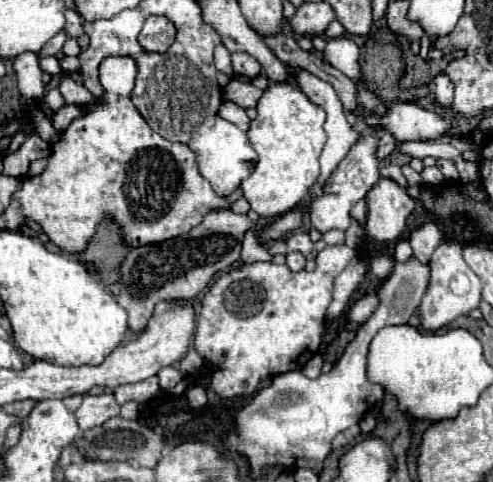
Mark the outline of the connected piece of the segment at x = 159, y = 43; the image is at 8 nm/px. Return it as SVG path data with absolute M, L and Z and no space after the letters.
M150 17L142 29L142 39L138 41L148 53L166 53L166 49L174 43L176 29L166 17Z

